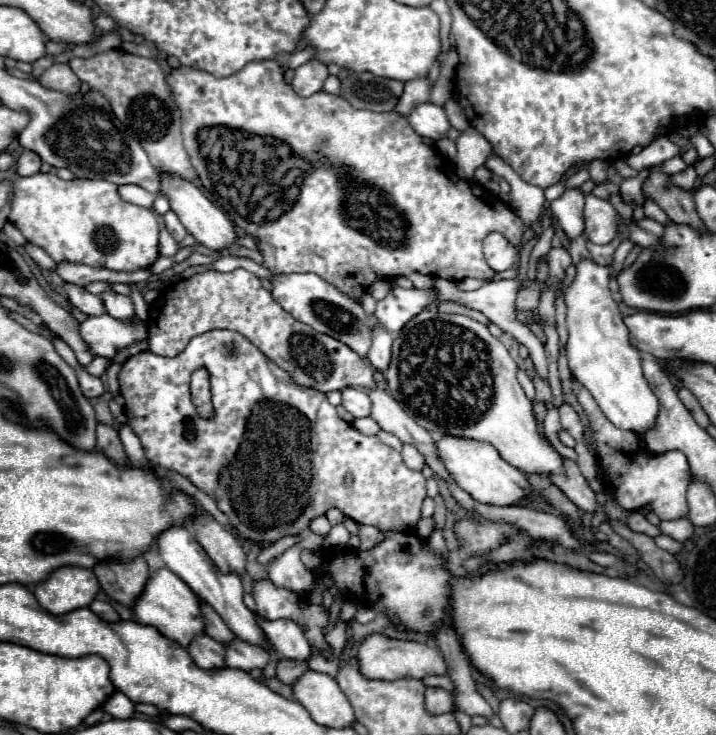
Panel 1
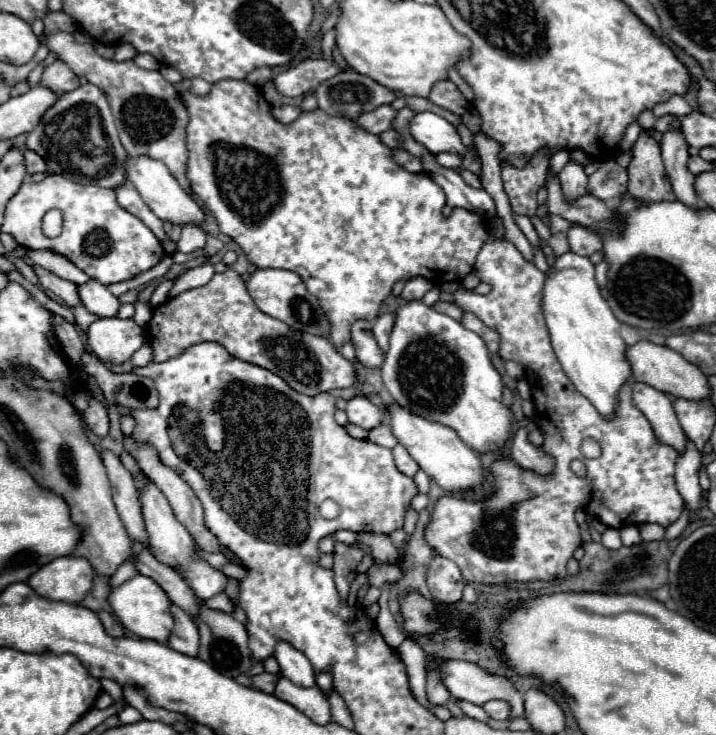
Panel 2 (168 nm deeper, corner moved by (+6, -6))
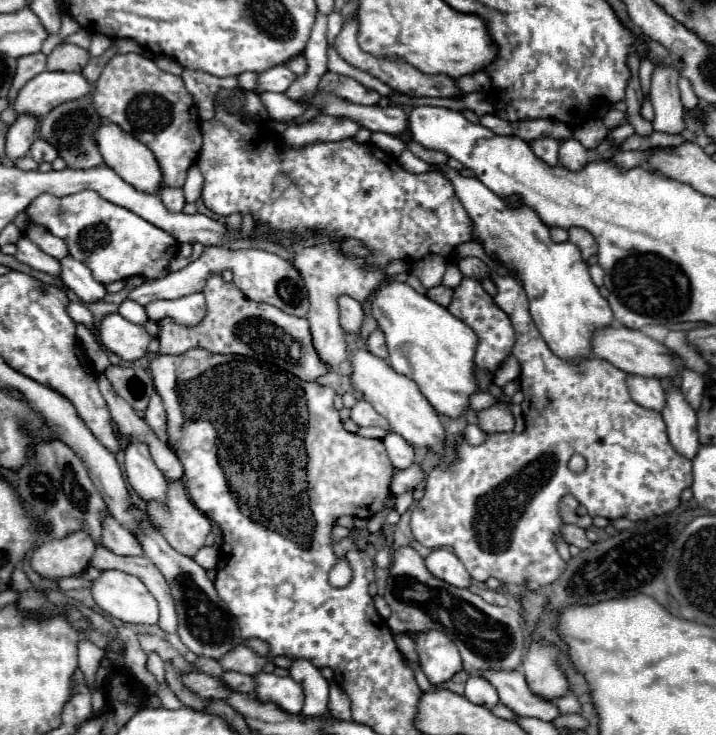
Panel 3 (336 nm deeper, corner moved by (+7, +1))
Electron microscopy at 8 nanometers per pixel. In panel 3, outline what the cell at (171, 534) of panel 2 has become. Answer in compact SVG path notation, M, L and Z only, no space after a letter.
M128 443L126 449L126 477L130 487L142 501L166 501L166 477L150 457L146 443Z

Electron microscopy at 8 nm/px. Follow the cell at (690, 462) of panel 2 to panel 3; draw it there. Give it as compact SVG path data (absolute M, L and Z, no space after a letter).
M670 387L666 391L666 405L662 409L662 419L666 423L668 439L674 449L692 459L698 451L698 431L696 431L696 411L684 399L678 387Z

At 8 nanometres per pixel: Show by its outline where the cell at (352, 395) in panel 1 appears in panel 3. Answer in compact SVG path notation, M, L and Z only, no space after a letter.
M358 399L358 403L354 405L354 409L352 409L352 421L358 427L372 427L374 425L374 427L382 427L382 429L390 431L388 421L382 415L378 415L374 411L374 407L368 401L364 401L364 399Z

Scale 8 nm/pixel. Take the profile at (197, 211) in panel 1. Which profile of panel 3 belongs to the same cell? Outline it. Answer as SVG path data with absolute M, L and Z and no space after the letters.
M102 121L92 131L92 137L98 145L98 151L104 159L104 163L110 169L114 169L124 181L128 181L130 185L134 185L140 191L158 193L158 185L162 185L162 171L158 169L158 161L154 161L154 155L150 153L150 149L146 149L146 145L142 145L138 139L134 139L130 133L126 133L116 123L108 123L108 121Z

